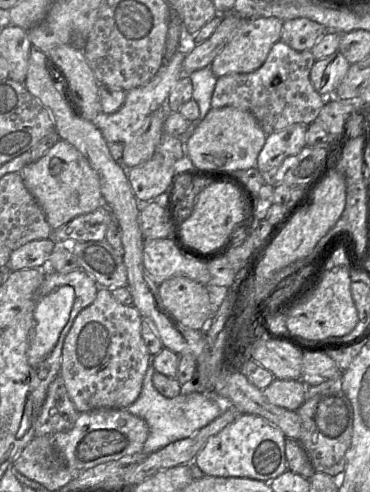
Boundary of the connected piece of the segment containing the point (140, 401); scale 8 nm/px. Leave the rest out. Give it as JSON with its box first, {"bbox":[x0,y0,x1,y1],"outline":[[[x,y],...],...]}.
{"bbox":[125,359,224,455],"outline":[[[151,359],[144,375],[142,389],[138,398],[125,409],[127,412],[142,418],[147,423],[149,433],[142,448],[142,452],[146,455],[177,440],[193,435],[216,419],[224,409],[222,401],[209,394],[208,391],[199,389],[183,391],[174,398],[164,397],[153,385],[152,376],[154,372]]]}

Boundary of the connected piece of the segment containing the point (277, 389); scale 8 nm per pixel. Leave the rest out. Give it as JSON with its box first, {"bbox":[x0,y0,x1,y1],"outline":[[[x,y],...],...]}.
{"bbox":[262,379,305,411],"outline":[[[274,379],[262,391],[271,404],[289,411],[296,411],[305,402],[303,382],[300,380]]]}

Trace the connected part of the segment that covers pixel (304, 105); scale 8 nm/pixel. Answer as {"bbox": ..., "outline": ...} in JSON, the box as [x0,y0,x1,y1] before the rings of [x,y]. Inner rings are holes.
{"bbox":[211,41,326,135],"outline":[[[282,41],[274,44],[264,64],[252,73],[232,73],[218,77],[211,100],[212,108],[234,107],[251,113],[266,135],[278,132],[290,125],[315,122],[326,103],[326,98],[317,93],[310,81],[310,72],[316,62],[311,51],[297,52]]]}

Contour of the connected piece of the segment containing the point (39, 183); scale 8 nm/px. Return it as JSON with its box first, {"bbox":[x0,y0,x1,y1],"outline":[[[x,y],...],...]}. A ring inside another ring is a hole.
{"bbox":[21,139,104,231],"outline":[[[60,139],[38,161],[25,165],[21,176],[26,188],[41,207],[52,231],[104,204],[98,173],[73,145],[64,140]]]}

